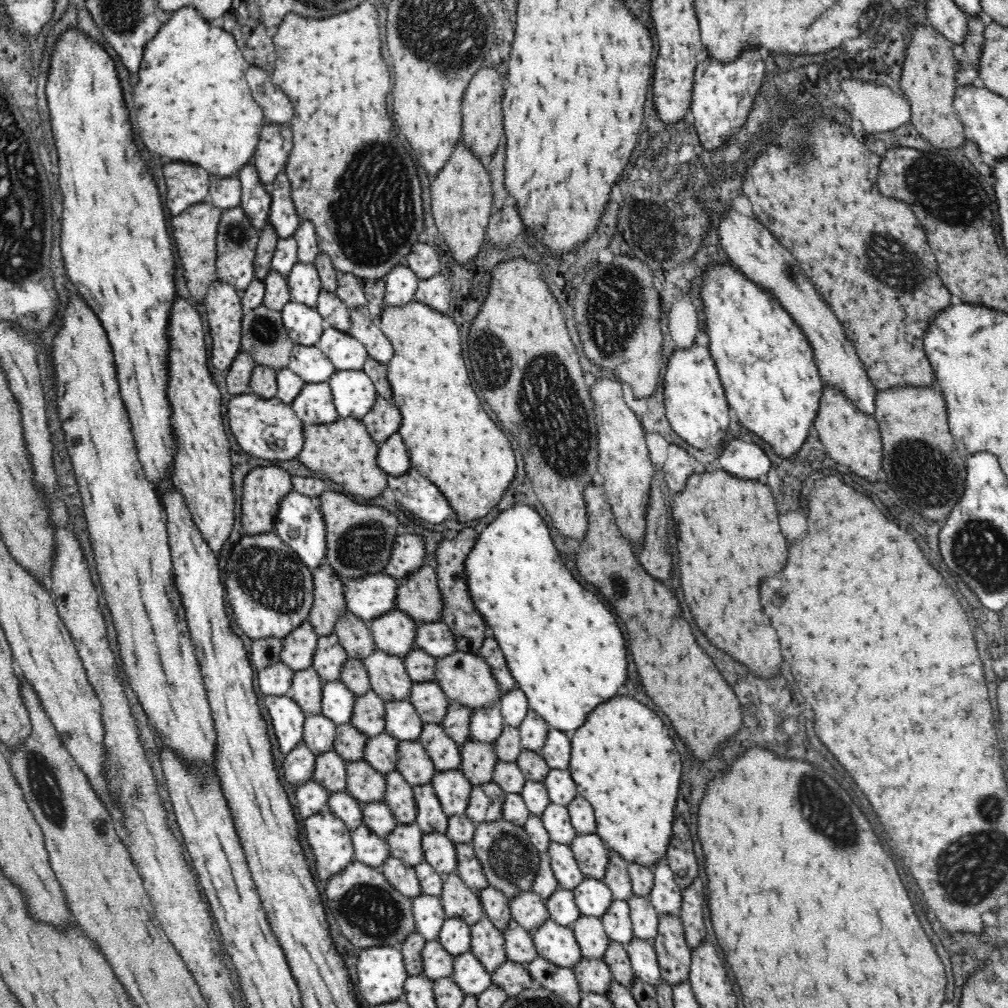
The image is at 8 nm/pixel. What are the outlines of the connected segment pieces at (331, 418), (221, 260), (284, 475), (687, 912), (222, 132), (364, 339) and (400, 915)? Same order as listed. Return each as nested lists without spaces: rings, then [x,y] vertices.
[[[329,382],[305,383],[290,405],[303,426],[330,424],[340,418],[333,403]]]
[[[242,207],[225,209],[221,214],[219,222],[215,260],[215,269],[218,278],[230,283],[238,292],[246,290],[248,285],[255,279],[254,256],[256,256],[256,246],[260,236],[260,229],[254,227],[248,215]]]
[[[259,466],[244,479],[241,524],[245,534],[272,532],[280,500],[293,489],[288,471],[278,466]]]
[[[692,880],[688,889],[682,889],[682,907],[680,918],[684,925],[684,936],[692,950],[702,944],[706,938],[706,924],[704,924],[704,884],[702,880]]]
[[[180,8],[180,12],[174,12],[164,28],[146,44],[134,90],[134,112],[140,138],[148,150],[172,160],[194,162],[216,176],[232,177],[242,170],[242,166],[248,165],[256,152],[264,114],[244,80],[248,62],[242,58],[236,44],[233,34],[210,26],[194,8]]]
[[[358,306],[350,310],[351,327],[349,334],[359,340],[372,358],[380,363],[387,364],[395,352],[392,343],[381,331],[378,321],[375,321],[367,306]]]
[[[353,861],[344,871],[326,880],[325,889],[325,897],[328,899],[326,906],[330,908],[342,934],[360,950],[377,945],[398,947],[410,932],[415,931],[416,925],[414,925],[414,913],[412,913],[413,900],[395,890],[379,868]]]

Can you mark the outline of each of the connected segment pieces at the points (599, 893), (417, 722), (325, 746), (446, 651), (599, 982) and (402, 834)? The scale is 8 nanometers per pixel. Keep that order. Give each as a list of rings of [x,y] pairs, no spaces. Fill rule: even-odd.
[[[585,877],[576,887],[572,892],[582,915],[600,918],[612,905],[612,892],[603,880]]]
[[[408,699],[386,702],[384,708],[386,733],[391,734],[399,741],[418,741],[424,722]]]
[[[322,713],[308,714],[304,718],[303,744],[314,754],[322,754],[334,748],[336,723]]]
[[[418,622],[416,630],[416,646],[418,649],[426,651],[434,658],[442,658],[442,656],[450,656],[452,652],[456,652],[456,639],[452,631],[445,622]]]
[[[581,957],[579,964],[572,968],[582,993],[608,994],[613,980],[610,968],[604,960]]]
[[[415,822],[412,824],[398,823],[396,829],[385,839],[391,857],[401,859],[412,867],[425,862],[422,836],[423,833]]]

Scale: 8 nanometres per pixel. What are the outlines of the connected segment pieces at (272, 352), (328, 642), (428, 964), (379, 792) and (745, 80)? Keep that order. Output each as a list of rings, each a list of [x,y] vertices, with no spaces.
[[[263,304],[245,311],[241,335],[241,351],[247,353],[255,365],[276,370],[288,366],[294,342],[283,325],[281,312]]]
[[[336,633],[318,636],[312,666],[323,682],[334,682],[340,680],[340,672],[347,657]]]
[[[438,939],[428,940],[422,948],[423,975],[431,981],[448,978],[453,974],[454,955],[450,954]]]
[[[364,759],[346,762],[347,792],[363,804],[384,801],[386,779]]]
[[[746,48],[743,50],[732,62],[720,63],[712,56],[703,54],[697,64],[695,70],[695,81],[693,86],[693,93],[691,98],[691,111],[693,114],[693,124],[699,136],[699,141],[703,144],[709,152],[717,148],[724,148],[730,138],[732,138],[732,130],[740,128],[741,132],[744,131],[748,113],[752,109],[755,102],[754,97],[758,94],[767,82],[767,72],[764,72],[764,62],[760,58],[760,52],[756,48]]]

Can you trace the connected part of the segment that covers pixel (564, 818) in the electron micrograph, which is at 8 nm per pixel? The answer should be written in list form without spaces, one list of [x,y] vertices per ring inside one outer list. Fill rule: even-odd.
[[[550,802],[542,812],[542,823],[549,833],[551,842],[570,847],[578,835],[573,828],[567,807]]]

